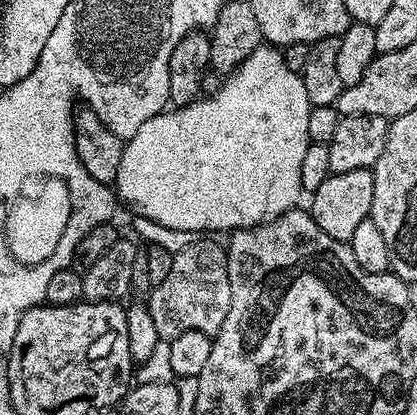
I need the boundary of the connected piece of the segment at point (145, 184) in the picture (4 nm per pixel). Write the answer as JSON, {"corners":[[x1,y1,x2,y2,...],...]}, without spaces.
{"corners":[[262,44,257,50,250,52,250,56,246,56,246,60,242,60,242,64,219,83,216,91,201,96,185,106,168,108,155,114,153,118,146,120,146,124,142,124,142,128,138,128,138,132,134,132,132,138,125,141,122,164,118,168,118,176,114,183,115,197,121,198,134,213,141,214,141,219,148,219,172,230,196,234,212,232,208,230,244,230,248,226,256,226,259,222,266,222,269,218,285,214,287,210,295,210,299,203,296,201,302,197,302,160,306,157,306,148,310,145,308,126,312,107,306,96,303,77,286,68,283,53,276,46]]}

